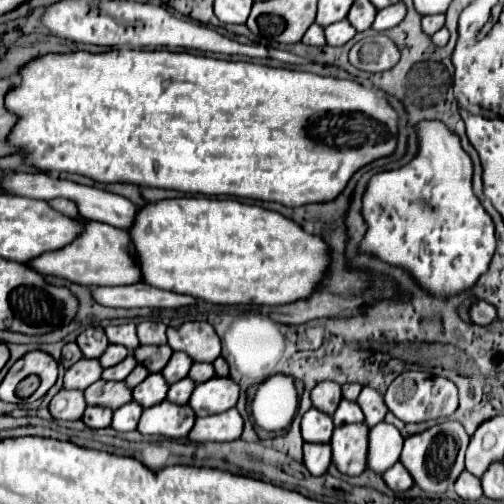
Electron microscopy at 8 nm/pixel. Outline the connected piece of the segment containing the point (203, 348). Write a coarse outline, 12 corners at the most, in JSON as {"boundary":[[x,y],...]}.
{"boundary":[[208,322],[168,328],[172,350],[214,362],[220,338]]}

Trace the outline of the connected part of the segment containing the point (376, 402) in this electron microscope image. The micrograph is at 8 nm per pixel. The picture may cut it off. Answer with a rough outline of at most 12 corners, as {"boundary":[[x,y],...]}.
{"boundary":[[362,388],[356,402],[368,428],[382,422],[388,408],[372,388]]}

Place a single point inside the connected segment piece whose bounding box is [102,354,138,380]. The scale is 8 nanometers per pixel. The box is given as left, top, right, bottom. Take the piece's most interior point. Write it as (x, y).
(120, 371)

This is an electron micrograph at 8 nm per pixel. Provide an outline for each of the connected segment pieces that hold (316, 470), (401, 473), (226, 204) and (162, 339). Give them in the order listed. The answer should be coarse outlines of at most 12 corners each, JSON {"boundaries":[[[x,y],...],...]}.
{"boundaries":[[[304,444],[304,466],[322,476],[330,466],[330,444]],[[396,462],[384,472],[384,482],[394,492],[412,488],[412,476]],[[254,204],[138,208],[142,280],[210,304],[308,298],[328,246]],[[138,324],[140,344],[166,344],[166,324]]]}

